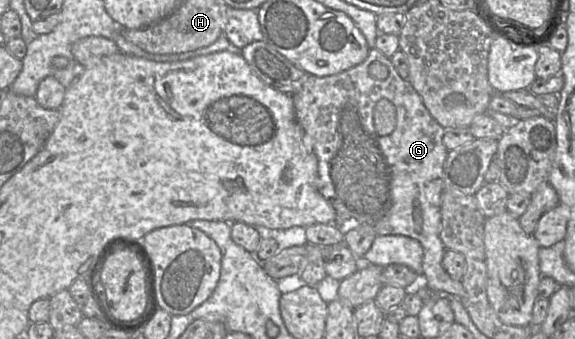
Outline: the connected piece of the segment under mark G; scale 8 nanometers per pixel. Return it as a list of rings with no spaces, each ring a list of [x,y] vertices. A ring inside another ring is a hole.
[[[372,48],[364,62],[346,71],[325,77],[306,76],[301,90],[292,99],[296,120],[318,159],[317,188],[336,212],[334,224],[343,231],[349,225],[365,223],[372,226],[378,235],[404,235],[418,240],[423,248],[424,286],[434,294],[454,295],[462,299],[465,289],[461,281],[452,279],[442,265],[446,250],[440,239],[443,167],[449,152],[443,144],[446,130],[431,116],[411,83],[398,74],[390,58]],[[376,61],[389,70],[384,80],[369,74],[369,66]],[[381,99],[394,104],[397,117],[394,131],[385,136],[378,135],[374,127],[374,108]]]

